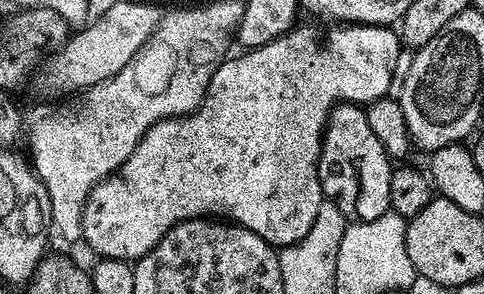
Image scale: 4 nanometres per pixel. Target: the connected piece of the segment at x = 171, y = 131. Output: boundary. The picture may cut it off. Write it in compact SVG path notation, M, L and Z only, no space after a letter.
M304 22L298 23L291 31L286 32L284 36L275 38L271 42L267 42L262 48L251 48L242 51L240 54L242 56L237 56L234 60L229 60L230 58L222 59L221 65L215 70L215 74L211 78L211 82L207 86L207 94L205 95L205 100L199 105L197 111L189 113L187 116L170 116L168 120L160 120L155 122L155 126L151 126L147 130L147 134L143 134L143 138L138 142L136 150L133 155L129 156L123 166L118 168L116 172L111 176L105 177L105 179L100 180L96 186L91 190L91 194L87 198L87 202L83 206L83 240L84 243L89 243L91 247L97 251L96 255L101 258L119 258L120 260L128 260L130 262L136 262L141 259L142 256L148 254L148 252L156 246L157 243L163 238L165 234L172 227L179 223L184 222L184 220L195 220L199 218L224 218L226 221L235 223L245 227L249 231L253 231L259 237L265 239L267 243L274 246L284 246L286 244L294 244L299 242L299 238L303 238L307 234L307 230L311 230L311 226L315 226L315 214L319 214L319 206L321 205L323 199L323 193L321 190L321 183L319 182L319 174L317 173L317 160L321 157L321 139L325 136L325 124L329 121L329 114L334 108L338 107L340 104L359 104L362 106L368 106L371 102L381 99L383 96L390 95L391 89L389 87L394 87L395 77L398 75L397 63L401 60L401 52L403 53L403 45L401 43L401 37L392 27L382 26L380 24L343 24L340 22L334 23L332 26L325 26L329 28L320 28L317 24L304 24Z

